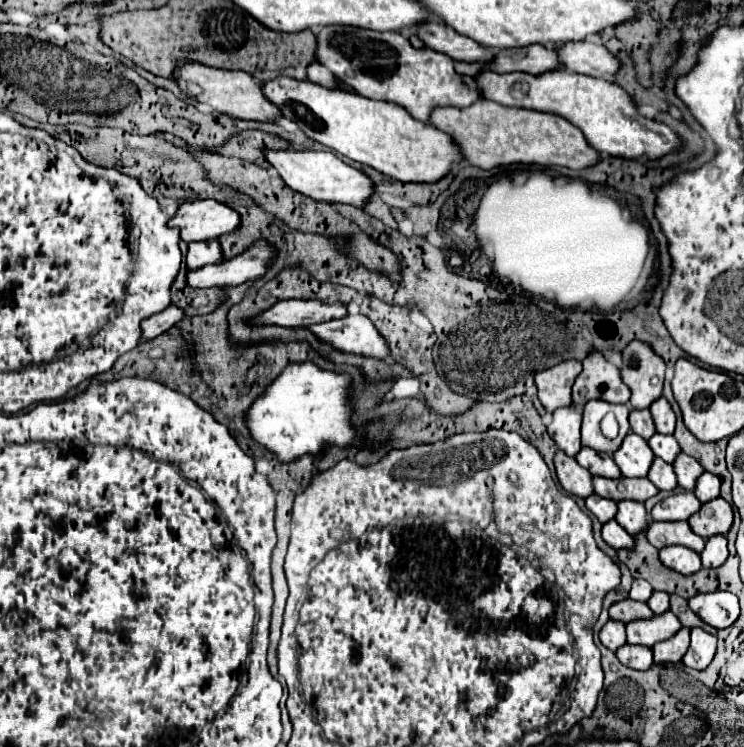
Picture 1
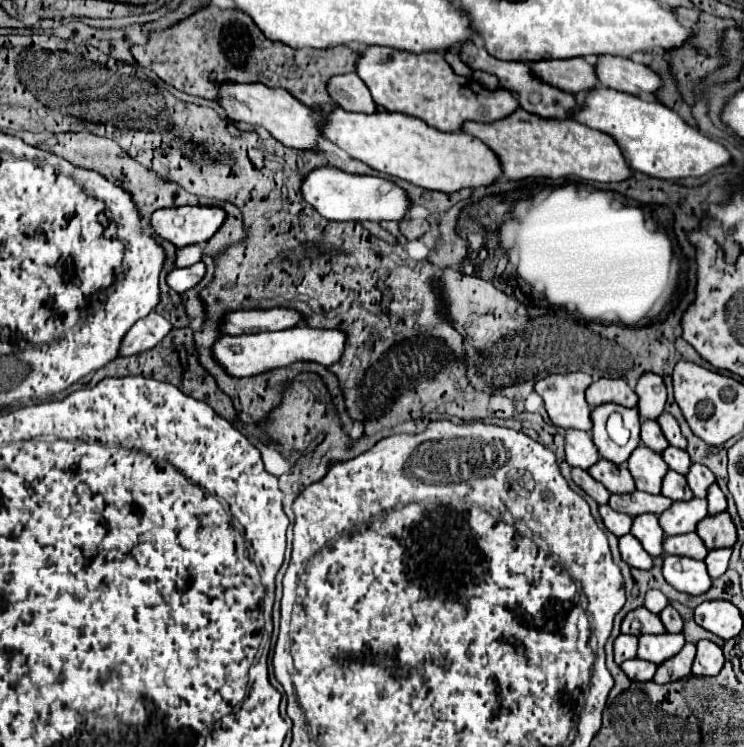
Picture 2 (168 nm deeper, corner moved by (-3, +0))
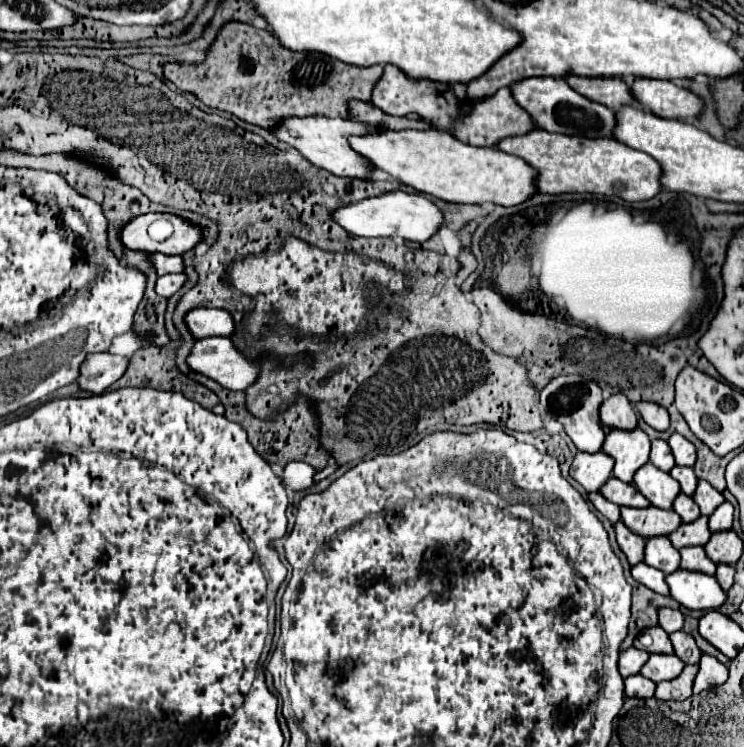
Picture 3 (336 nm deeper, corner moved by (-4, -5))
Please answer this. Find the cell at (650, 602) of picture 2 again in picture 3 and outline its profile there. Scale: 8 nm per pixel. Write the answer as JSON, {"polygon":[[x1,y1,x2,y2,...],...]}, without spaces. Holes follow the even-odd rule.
{"polygon":[[662,608,660,610,660,626,672,634,672,632,678,632,682,630,684,626,684,616,680,610,672,610,672,608]]}

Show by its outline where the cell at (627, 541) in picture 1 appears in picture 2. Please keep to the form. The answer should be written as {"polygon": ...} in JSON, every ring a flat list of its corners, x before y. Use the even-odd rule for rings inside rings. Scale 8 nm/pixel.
{"polygon":[[625,535,625,537,619,537,619,551,621,551,621,557,627,565,631,567,637,567,637,569,649,569,653,559,649,557,649,553,645,553,645,549,641,547,641,543,633,537,633,535]]}

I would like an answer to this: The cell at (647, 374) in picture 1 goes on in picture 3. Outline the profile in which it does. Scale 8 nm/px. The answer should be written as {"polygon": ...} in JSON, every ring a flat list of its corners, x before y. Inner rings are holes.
{"polygon":[[640,402,638,410,640,410,644,422,648,426,652,426,654,430,666,432,670,428,670,418,668,418,668,410,666,408,662,408,658,404,652,404,652,402]]}

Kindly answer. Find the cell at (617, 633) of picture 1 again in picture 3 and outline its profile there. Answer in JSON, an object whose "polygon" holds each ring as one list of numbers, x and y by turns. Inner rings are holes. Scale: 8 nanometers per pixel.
{"polygon":[[638,648,624,650,620,654,620,662,618,662,618,668,620,668,622,678,628,678,628,676,638,674,640,668,646,664,648,658,650,658,650,654,646,654,646,650,638,650]]}

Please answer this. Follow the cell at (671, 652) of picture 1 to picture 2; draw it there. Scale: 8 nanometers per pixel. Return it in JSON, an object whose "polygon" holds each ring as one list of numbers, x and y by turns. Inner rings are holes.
{"polygon":[[685,643,683,649,675,657,669,657,667,661,663,661,657,667,653,681,655,683,669,683,669,681,675,681,675,679,689,675,693,659,695,659,695,643]]}

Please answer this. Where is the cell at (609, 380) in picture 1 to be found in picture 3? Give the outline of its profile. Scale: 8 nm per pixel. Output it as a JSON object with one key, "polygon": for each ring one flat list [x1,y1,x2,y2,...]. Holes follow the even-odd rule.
{"polygon":[[616,394,610,400,604,400,600,418,602,418,602,424,608,428,634,430,634,426,636,426,636,414,634,414,630,402,626,402,624,394]]}

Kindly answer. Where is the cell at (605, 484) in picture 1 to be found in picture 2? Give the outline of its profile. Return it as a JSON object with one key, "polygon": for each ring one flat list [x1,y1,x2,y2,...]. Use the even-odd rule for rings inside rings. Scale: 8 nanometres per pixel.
{"polygon":[[633,491,633,493,625,493,625,495,611,495,609,505,615,511,627,513,631,517,637,517,641,513,663,513,665,509,669,509,673,501,669,501,669,497,665,495,649,495,645,491]]}

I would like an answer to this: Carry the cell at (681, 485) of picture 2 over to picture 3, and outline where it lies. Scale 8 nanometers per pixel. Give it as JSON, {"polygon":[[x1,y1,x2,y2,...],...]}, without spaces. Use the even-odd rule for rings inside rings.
{"polygon":[[678,494,678,498,674,500,674,512,678,512,684,522,694,522,700,516,696,502,692,498,686,498,684,494]]}

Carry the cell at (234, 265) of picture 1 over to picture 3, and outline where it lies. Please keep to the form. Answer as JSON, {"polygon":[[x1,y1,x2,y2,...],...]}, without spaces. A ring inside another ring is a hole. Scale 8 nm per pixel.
{"polygon":[[166,274,166,276,160,276,156,280,156,294,164,296,164,298,170,298,176,290,182,288,182,284,186,282,186,276,184,274]]}

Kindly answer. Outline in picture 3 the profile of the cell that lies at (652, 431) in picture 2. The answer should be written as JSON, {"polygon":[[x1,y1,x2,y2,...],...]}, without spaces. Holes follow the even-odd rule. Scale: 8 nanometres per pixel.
{"polygon":[[652,440,652,452,650,452,650,462,664,470,670,472,674,468,674,456,670,454,670,446,664,440]]}

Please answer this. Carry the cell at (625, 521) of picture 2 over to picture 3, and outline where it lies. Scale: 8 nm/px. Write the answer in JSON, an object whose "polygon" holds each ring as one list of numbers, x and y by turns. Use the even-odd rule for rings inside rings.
{"polygon":[[618,522,618,526,614,526,614,530,616,530,618,546,626,554,630,566,636,566,636,564,644,562,644,546,646,546,646,540,644,538,636,538,636,534,630,534,630,530,626,530,622,526,622,522]]}

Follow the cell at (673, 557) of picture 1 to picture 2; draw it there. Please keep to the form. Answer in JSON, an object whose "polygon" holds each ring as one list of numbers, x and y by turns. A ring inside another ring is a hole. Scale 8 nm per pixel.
{"polygon":[[667,555,663,561,663,577,677,591,683,591,689,595,705,593,711,587,711,577,707,573,705,563,689,557]]}

